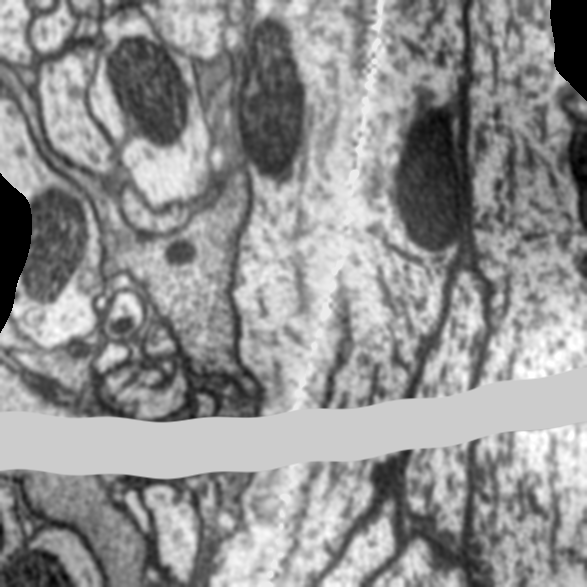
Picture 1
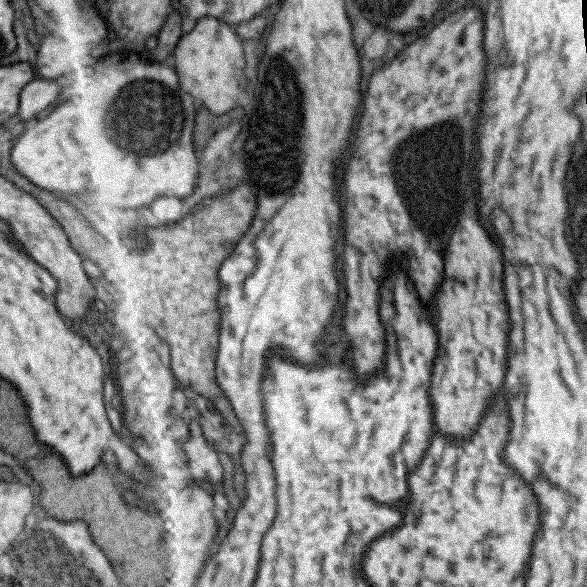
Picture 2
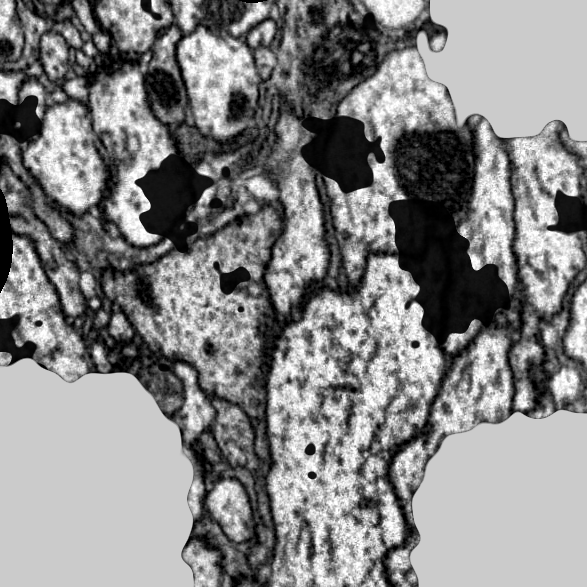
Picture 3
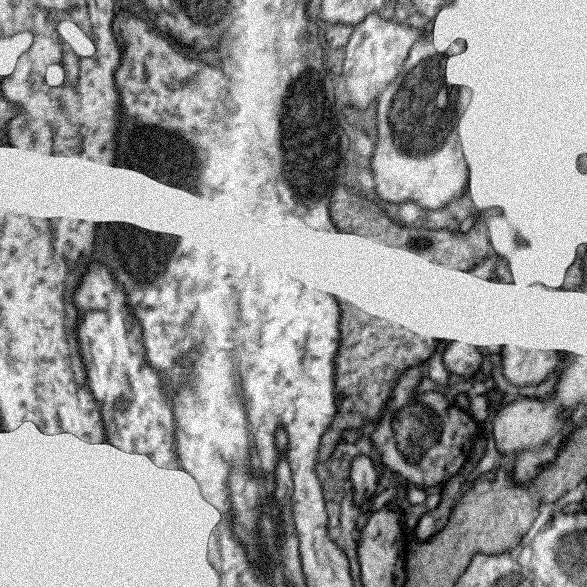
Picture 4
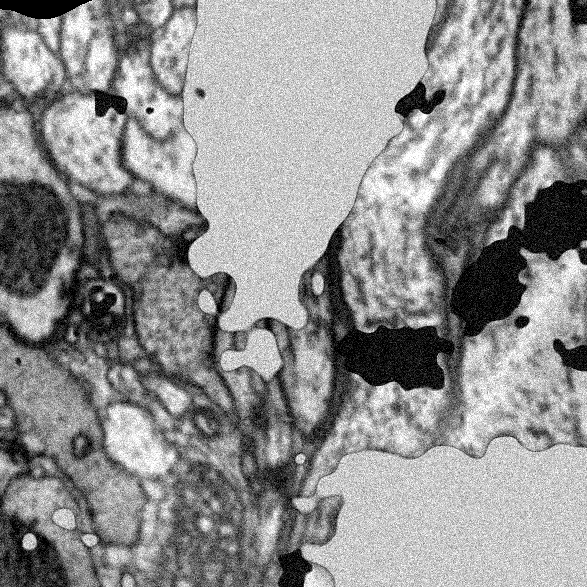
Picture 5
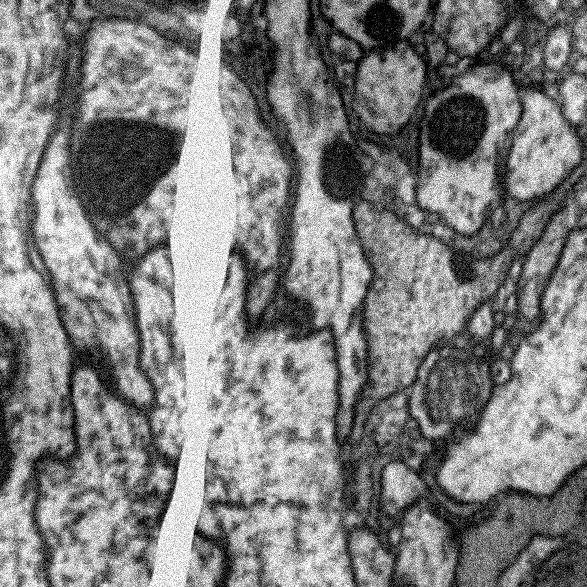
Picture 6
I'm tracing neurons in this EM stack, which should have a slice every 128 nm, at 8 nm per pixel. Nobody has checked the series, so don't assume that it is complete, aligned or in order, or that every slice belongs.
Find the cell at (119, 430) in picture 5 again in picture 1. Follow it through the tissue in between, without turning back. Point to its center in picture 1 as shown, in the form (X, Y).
(178, 527)

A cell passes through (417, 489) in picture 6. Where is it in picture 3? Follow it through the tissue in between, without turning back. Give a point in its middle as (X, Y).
(228, 503)

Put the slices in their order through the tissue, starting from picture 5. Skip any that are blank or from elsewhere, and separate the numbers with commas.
5, 1, 4, 2, 6, 3

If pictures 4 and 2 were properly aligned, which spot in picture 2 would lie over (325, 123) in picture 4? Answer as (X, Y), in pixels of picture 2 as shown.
(260, 114)

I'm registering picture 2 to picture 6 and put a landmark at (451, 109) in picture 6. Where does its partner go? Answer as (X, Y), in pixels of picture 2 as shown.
(151, 100)

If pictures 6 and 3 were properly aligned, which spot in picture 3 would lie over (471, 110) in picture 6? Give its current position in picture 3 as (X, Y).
(136, 106)

